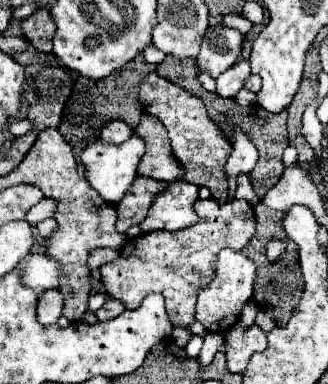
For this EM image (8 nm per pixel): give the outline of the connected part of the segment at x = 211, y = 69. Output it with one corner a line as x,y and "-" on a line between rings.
210,25
204,35
196,63
200,71
218,77
240,59
240,53
242,53
240,31
226,29
222,25

